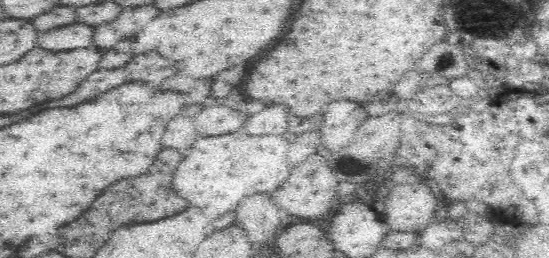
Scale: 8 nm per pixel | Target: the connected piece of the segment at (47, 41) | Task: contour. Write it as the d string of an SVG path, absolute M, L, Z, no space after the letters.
M71 23L47 32L38 32L36 46L50 51L66 51L93 45L94 29L87 24Z

